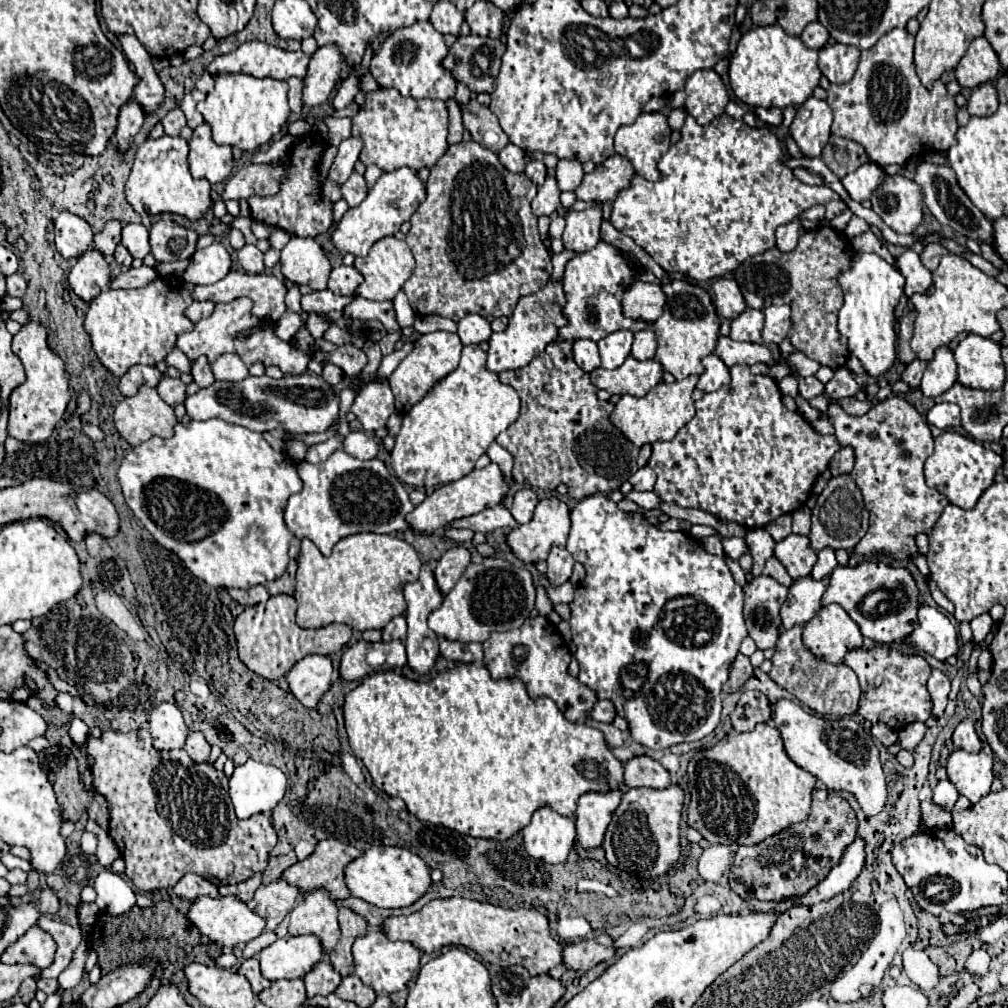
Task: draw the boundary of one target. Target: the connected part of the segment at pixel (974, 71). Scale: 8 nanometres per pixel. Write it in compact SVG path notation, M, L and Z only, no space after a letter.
M984 36L970 42L966 56L956 66L956 80L964 88L976 88L1000 74L1000 60Z

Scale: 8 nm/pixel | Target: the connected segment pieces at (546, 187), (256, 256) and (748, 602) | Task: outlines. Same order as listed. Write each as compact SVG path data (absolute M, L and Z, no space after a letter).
M548 176L546 182L538 188L538 194L532 202L532 210L536 216L550 216L552 212L556 212L560 208L560 188L558 188L558 180L554 176Z
M246 244L242 250L238 250L238 262L242 264L242 268L248 274L260 274L264 272L264 264L262 264L262 252L256 246Z
M758 576L744 588L744 620L748 628L748 636L756 642L758 650L768 650L776 646L776 640L780 638L780 606L786 602L788 588L784 588L780 582L776 582L770 576Z

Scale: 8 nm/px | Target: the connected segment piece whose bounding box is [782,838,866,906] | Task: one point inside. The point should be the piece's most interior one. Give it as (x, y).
(842, 876)

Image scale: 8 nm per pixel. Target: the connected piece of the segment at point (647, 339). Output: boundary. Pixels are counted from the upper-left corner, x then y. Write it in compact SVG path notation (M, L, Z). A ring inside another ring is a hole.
M652 328L640 330L634 334L634 344L632 344L632 358L636 360L650 360L656 354L656 336Z

